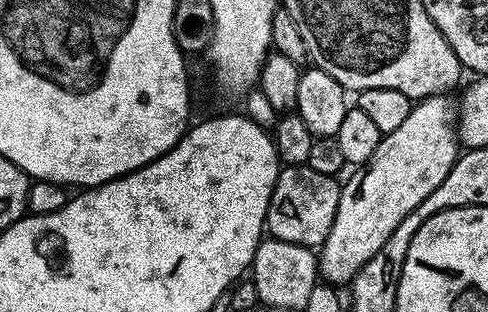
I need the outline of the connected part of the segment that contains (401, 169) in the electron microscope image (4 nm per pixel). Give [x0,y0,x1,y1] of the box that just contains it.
[317,95,461,287]

